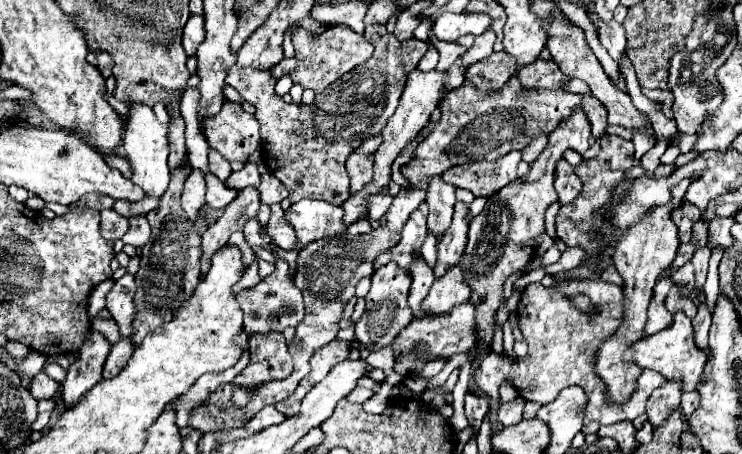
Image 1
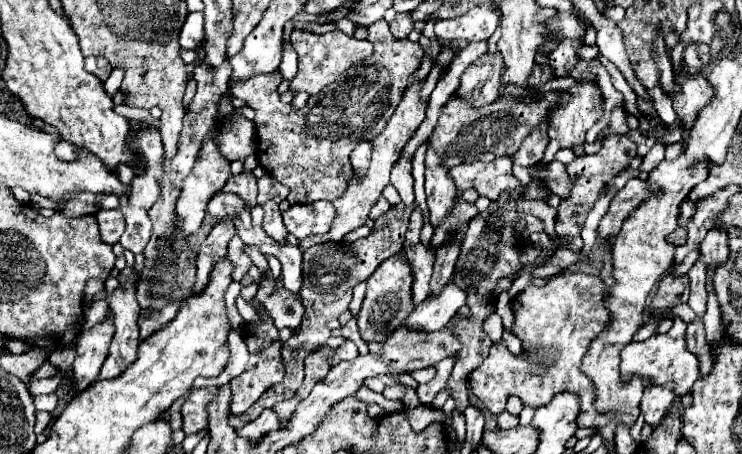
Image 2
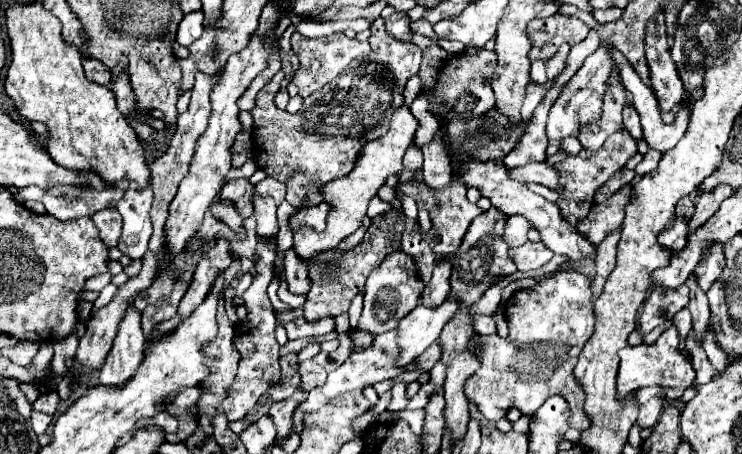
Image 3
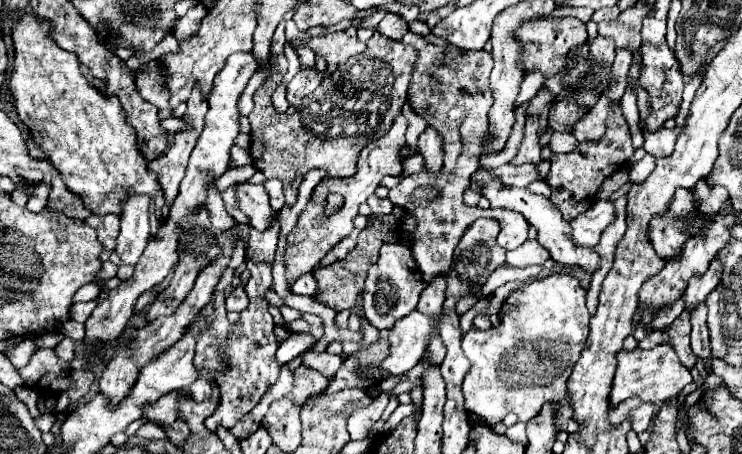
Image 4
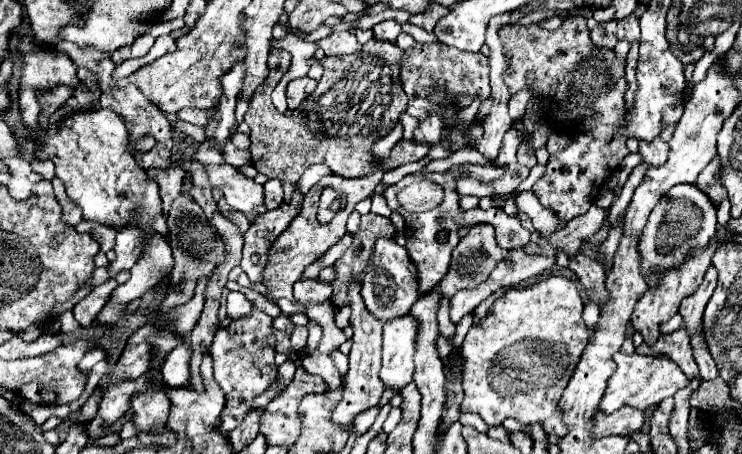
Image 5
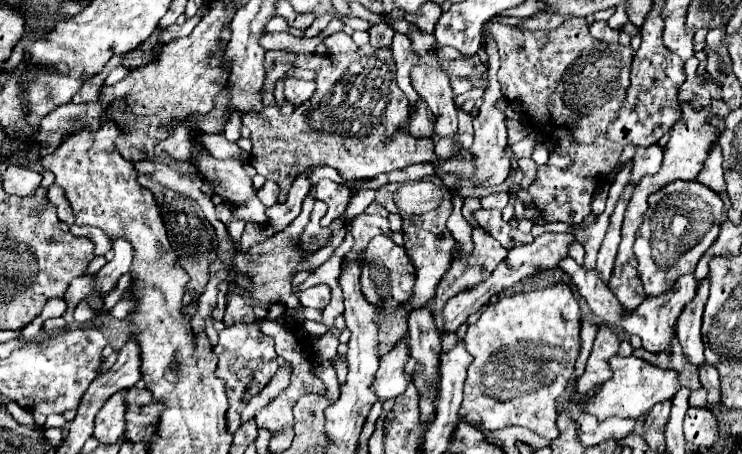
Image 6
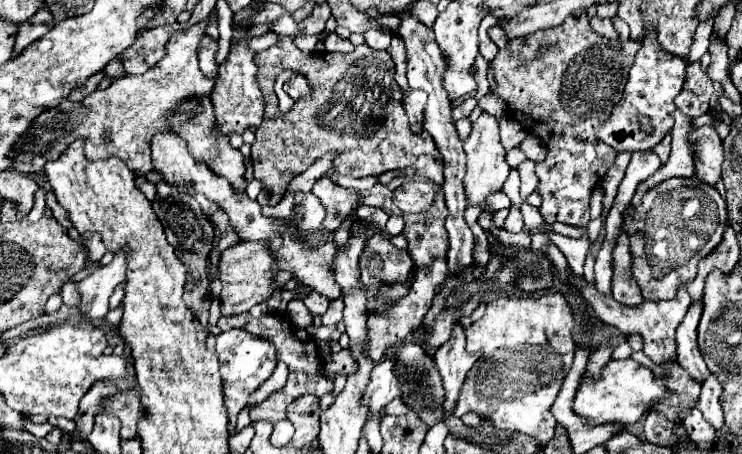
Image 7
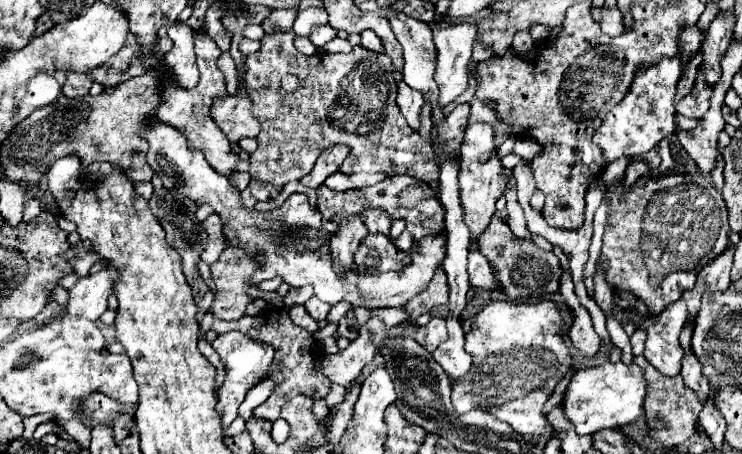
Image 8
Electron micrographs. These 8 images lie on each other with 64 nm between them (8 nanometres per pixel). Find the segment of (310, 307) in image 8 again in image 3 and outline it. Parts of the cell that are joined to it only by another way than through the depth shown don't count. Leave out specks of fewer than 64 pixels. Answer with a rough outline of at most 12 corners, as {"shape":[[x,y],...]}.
{"shape":[[292,248],[284,252],[284,276],[292,294],[310,290],[304,260]]}

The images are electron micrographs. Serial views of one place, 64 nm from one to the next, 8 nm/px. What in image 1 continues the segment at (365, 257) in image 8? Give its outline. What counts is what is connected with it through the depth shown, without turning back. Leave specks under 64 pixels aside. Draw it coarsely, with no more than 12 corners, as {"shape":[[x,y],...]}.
{"shape":[[394,262],[372,274],[356,322],[364,346],[390,346],[412,322],[412,276]]}

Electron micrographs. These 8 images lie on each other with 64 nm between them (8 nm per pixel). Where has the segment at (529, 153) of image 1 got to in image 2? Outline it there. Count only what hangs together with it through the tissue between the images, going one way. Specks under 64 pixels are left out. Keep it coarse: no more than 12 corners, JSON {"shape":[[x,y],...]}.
{"shape":[[540,124],[514,154],[514,164],[534,166],[548,144]]}

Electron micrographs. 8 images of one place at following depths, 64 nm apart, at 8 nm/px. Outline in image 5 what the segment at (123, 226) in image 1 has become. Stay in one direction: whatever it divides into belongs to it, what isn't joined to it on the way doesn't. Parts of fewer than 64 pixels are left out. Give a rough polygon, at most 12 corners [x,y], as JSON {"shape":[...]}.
{"shape":[[82,220],[78,232],[90,232],[102,252],[114,248],[116,228]]}

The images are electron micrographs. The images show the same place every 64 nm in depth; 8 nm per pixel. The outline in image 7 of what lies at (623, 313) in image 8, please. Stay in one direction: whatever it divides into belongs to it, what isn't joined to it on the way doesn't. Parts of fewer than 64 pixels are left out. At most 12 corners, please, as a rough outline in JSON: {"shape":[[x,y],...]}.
{"shape":[[570,282],[598,318],[640,334],[656,364],[676,358],[674,330],[692,298],[682,284],[672,300],[630,307],[596,284]]}

